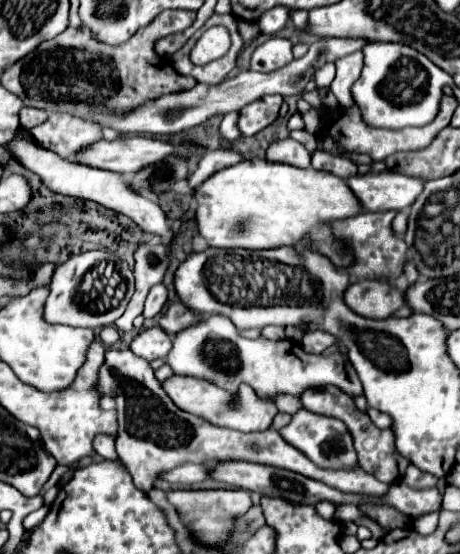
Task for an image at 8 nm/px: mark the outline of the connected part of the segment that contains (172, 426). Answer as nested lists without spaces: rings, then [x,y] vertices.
[[[106,350],[106,360],[98,370],[96,392],[100,396],[112,396],[116,402],[116,414],[118,414],[116,452],[120,460],[126,464],[134,480],[134,486],[142,492],[150,492],[162,472],[170,472],[180,464],[238,462],[238,460],[298,472],[308,478],[322,480],[324,484],[330,484],[332,488],[338,488],[344,492],[380,496],[380,494],[386,494],[388,490],[388,484],[364,472],[360,466],[340,468],[340,470],[318,468],[312,460],[308,460],[298,448],[290,446],[274,430],[244,434],[238,430],[214,426],[196,414],[180,410],[162,390],[150,364],[142,360],[140,356],[136,356],[132,350]]]

